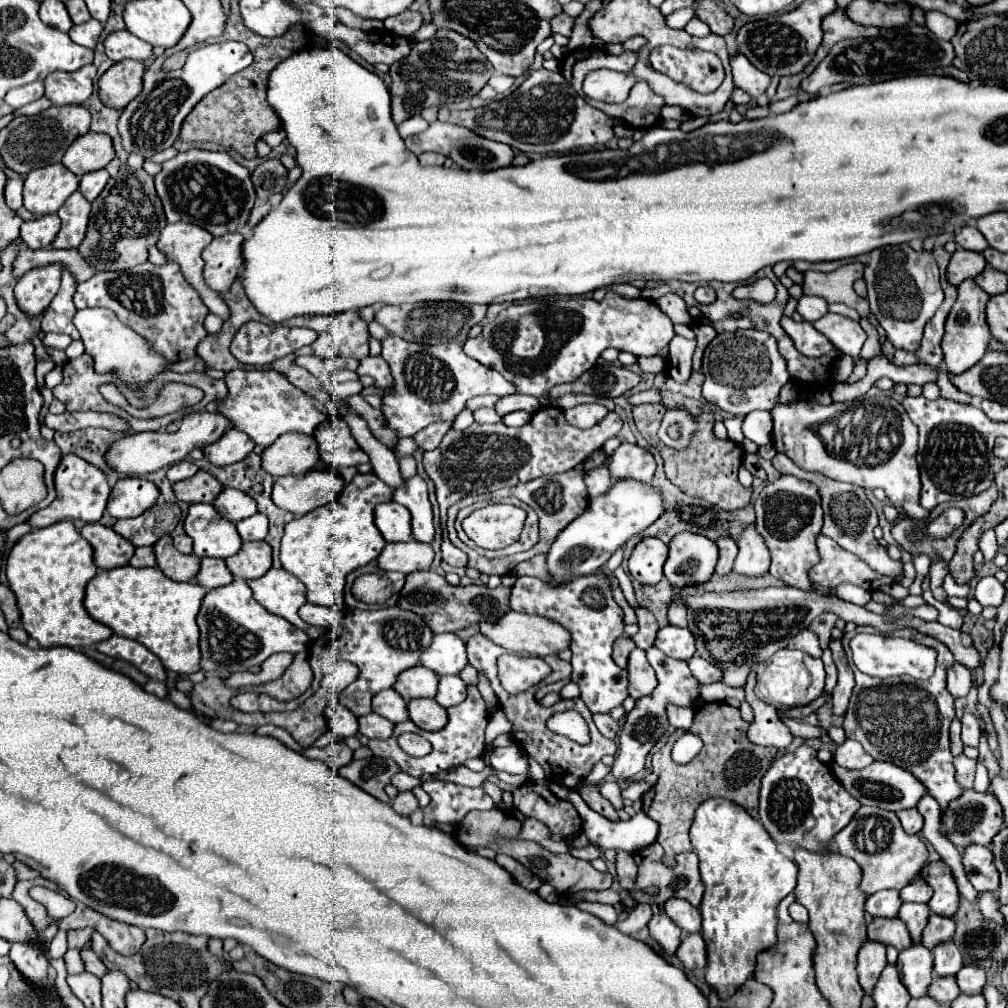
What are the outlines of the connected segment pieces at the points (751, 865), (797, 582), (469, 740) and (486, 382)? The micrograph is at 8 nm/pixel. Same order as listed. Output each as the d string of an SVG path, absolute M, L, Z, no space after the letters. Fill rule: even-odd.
M708 799L696 809L690 841L700 859L700 877L706 887L698 907L708 949L706 983L716 989L720 999L730 999L752 977L758 953L776 945L776 909L794 891L798 867L778 851L760 821L728 799Z
M782 475L780 479L768 483L758 499L756 499L756 529L766 539L772 565L770 575L780 579L788 587L796 587L802 591L816 591L808 579L808 571L820 563L816 551L816 535L822 529L822 507L818 489L808 483L800 481L792 475Z
M468 685L468 697L460 703L460 705L454 705L448 709L448 723L444 729L436 731L436 733L430 733L430 731L422 731L420 727L416 727L412 721L404 721L404 723L398 723L394 727L394 733L390 739L386 741L380 741L380 739L374 739L374 741L368 741L368 747L372 749L374 755L378 757L392 757L396 759L396 763L400 763L400 769L412 777L422 777L422 775L434 775L434 773L440 773L440 771L448 771L448 769L456 769L460 765L464 765L464 761L468 759L474 759L474 757L482 757L484 751L486 751L486 741L484 741L484 731L486 731L486 725L488 725L488 711L486 711L486 703L480 695L480 691L472 685ZM404 731L412 731L412 733L418 733L422 737L426 737L430 743L432 743L432 753L424 755L424 757L412 757L408 753L404 753L400 747L398 747L398 735L402 735Z
M388 335L382 341L382 353L380 355L390 365L390 371L392 371L392 377L394 377L394 387L392 387L390 395L386 399L382 399L382 413L384 413L384 419L386 419L386 427L396 431L398 439L412 437L420 429L428 427L430 423L440 423L440 421L450 421L452 423L456 419L456 415L466 407L468 399L472 399L472 397L486 395L486 393L504 397L504 395L516 393L516 387L512 383L508 383L498 371L484 367L476 359L470 359L462 351L462 345L458 345L458 343L418 345L418 343L410 343L410 341L404 341L400 337Z

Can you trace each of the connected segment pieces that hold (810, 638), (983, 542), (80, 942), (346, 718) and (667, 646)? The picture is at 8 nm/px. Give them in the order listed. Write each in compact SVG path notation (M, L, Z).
M804 629L804 631L800 631L800 635L790 639L788 649L800 649L800 651L812 655L812 657L822 657L822 649L818 645L818 637L810 629Z
M986 529L980 533L978 537L978 547L980 551L984 553L984 563L992 561L996 551L998 551L998 545L996 545L996 535L994 535L994 529Z
M86 927L79 930L70 930L67 934L68 948L69 949L81 949L90 940L91 935L94 933L94 929Z
M332 699L326 705L326 719L328 719L328 728L338 737L350 737L358 733L356 717L336 699Z
M666 625L658 631L656 637L656 647L666 653L668 657L676 657L676 659L692 659L696 653L696 641L694 635L690 633L690 629L682 629L682 627L674 627L674 625Z

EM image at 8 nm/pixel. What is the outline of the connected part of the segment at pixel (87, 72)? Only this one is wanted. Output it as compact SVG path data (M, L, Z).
M84 65L74 73L52 73L44 79L46 97L54 105L80 105L92 95L94 65Z

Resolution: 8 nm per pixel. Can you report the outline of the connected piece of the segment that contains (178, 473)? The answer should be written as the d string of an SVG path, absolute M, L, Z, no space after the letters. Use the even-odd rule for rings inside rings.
M178 461L168 469L168 481L176 483L176 481L184 481L188 477L192 477L198 471L198 467L190 461Z

